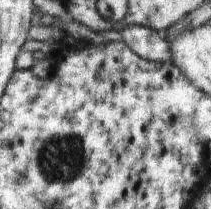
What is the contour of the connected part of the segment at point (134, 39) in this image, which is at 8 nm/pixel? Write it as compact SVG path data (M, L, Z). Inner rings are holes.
M137 25L126 26L119 33L137 56L155 62L170 62L171 51L163 33L156 33L147 27Z

